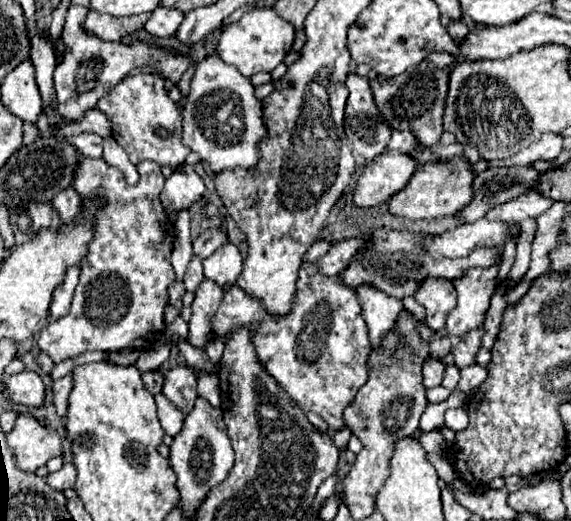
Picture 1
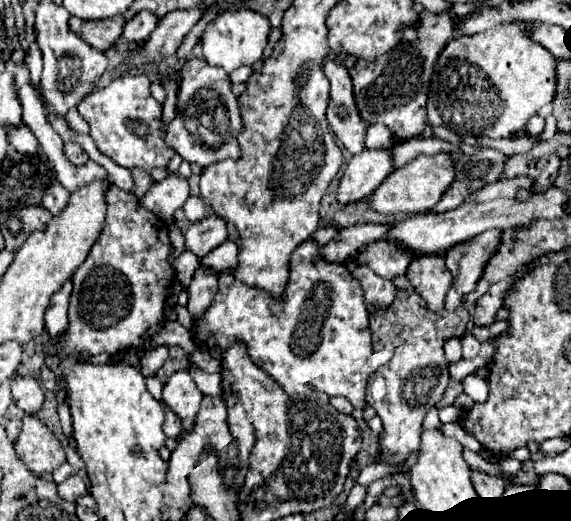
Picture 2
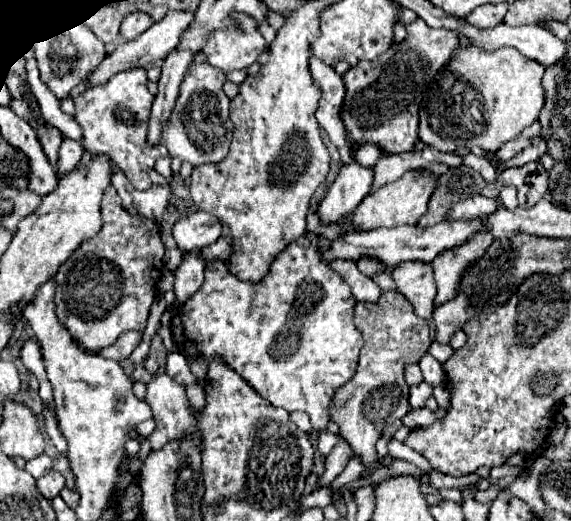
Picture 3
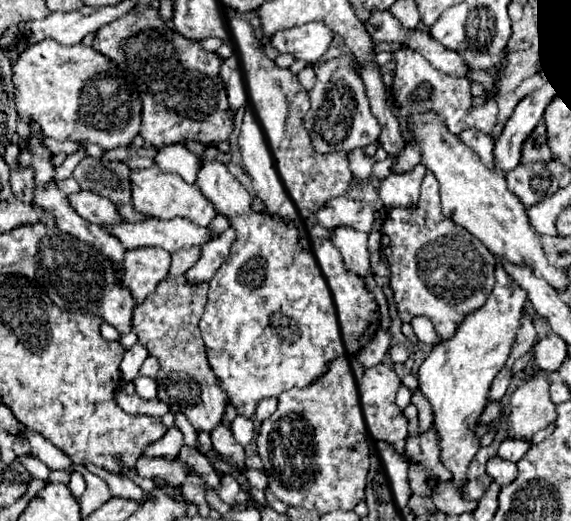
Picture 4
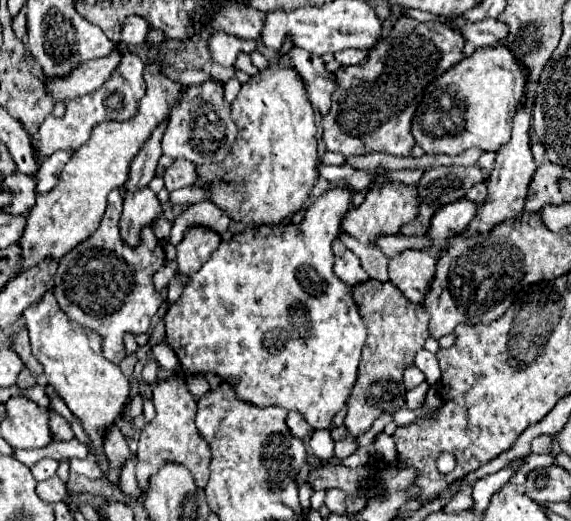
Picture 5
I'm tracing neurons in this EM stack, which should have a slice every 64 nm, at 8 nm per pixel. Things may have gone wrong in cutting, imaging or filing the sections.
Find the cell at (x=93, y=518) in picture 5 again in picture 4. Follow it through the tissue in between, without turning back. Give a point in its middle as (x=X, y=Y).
(x=473, y=491)

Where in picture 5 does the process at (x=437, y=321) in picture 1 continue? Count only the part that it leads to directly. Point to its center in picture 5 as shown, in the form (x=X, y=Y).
(x=412, y=272)

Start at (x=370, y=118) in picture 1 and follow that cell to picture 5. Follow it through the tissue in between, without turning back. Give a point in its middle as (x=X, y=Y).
(x=321, y=84)

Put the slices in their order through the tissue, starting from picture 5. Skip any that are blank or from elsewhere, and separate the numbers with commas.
5, 4, 3, 2, 1

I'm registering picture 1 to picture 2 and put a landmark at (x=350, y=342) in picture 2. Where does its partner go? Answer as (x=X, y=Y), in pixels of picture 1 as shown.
(x=351, y=351)

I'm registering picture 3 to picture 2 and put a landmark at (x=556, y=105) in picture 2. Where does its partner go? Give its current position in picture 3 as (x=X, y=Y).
(x=551, y=122)

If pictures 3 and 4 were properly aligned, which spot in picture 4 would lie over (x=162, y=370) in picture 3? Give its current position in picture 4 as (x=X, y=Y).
(x=386, y=357)

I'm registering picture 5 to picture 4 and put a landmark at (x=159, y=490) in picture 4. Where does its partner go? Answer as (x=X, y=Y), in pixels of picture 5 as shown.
(x=405, y=499)

